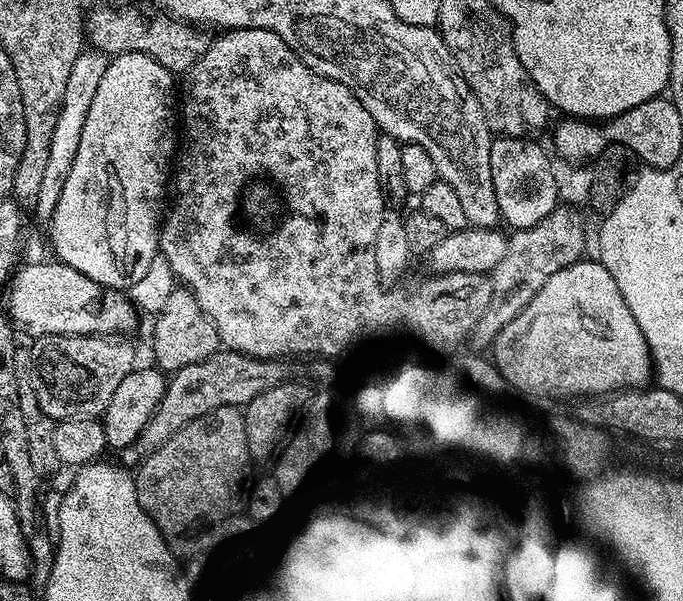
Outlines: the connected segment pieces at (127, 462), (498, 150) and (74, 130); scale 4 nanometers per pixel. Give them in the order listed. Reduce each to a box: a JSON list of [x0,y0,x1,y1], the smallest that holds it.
[[118,350,289,470],[490,136,558,229],[34,46,110,222]]

